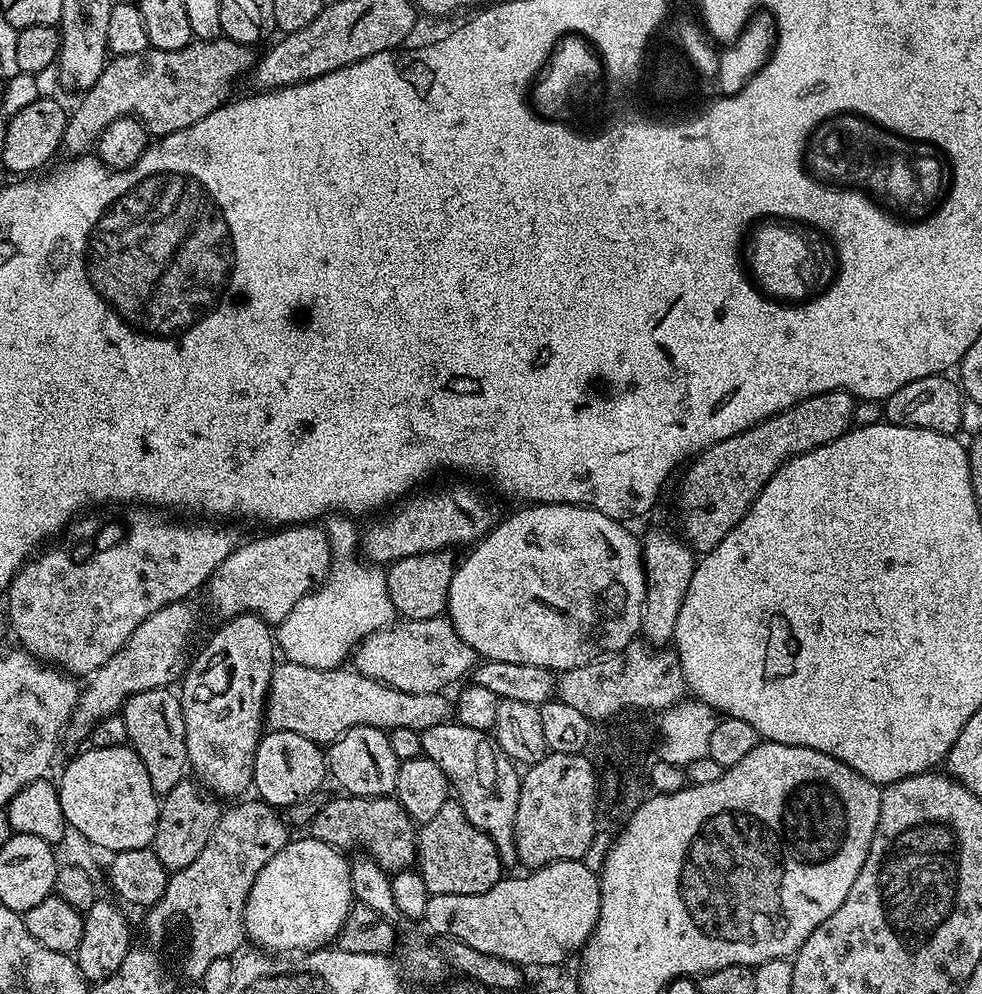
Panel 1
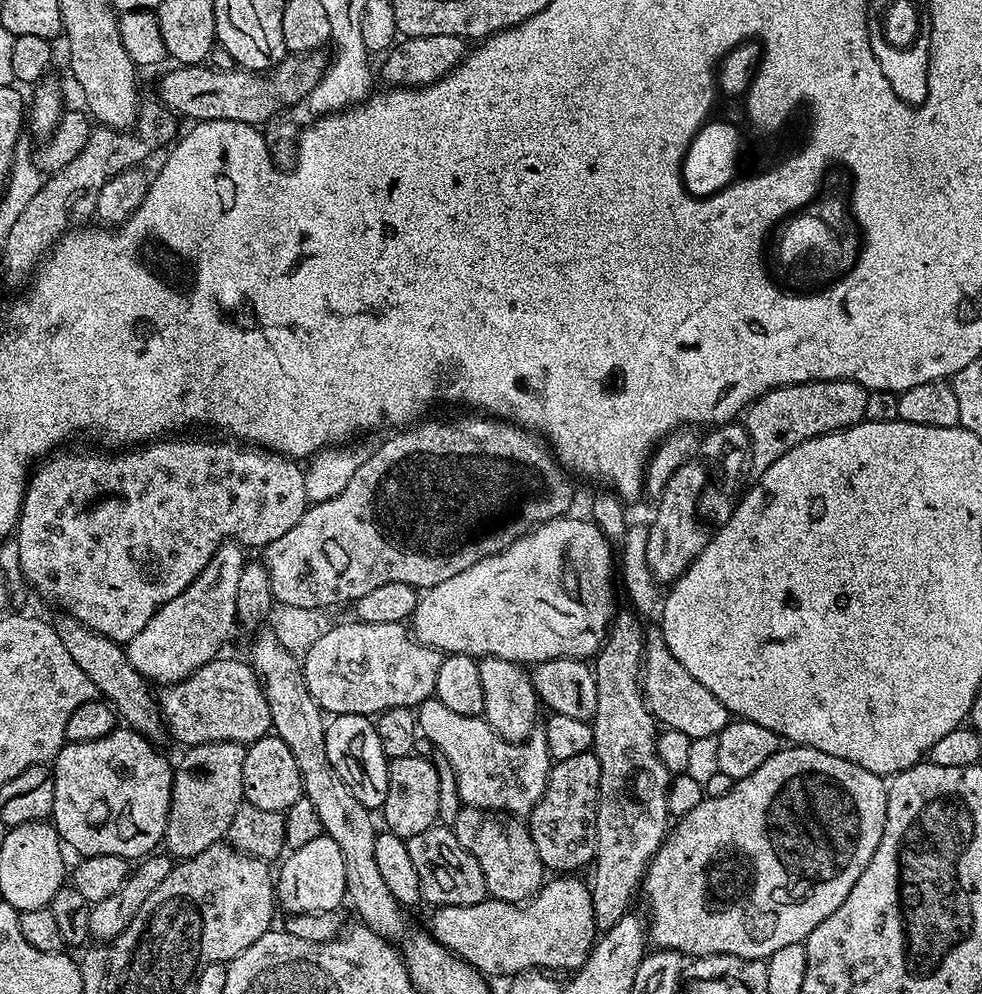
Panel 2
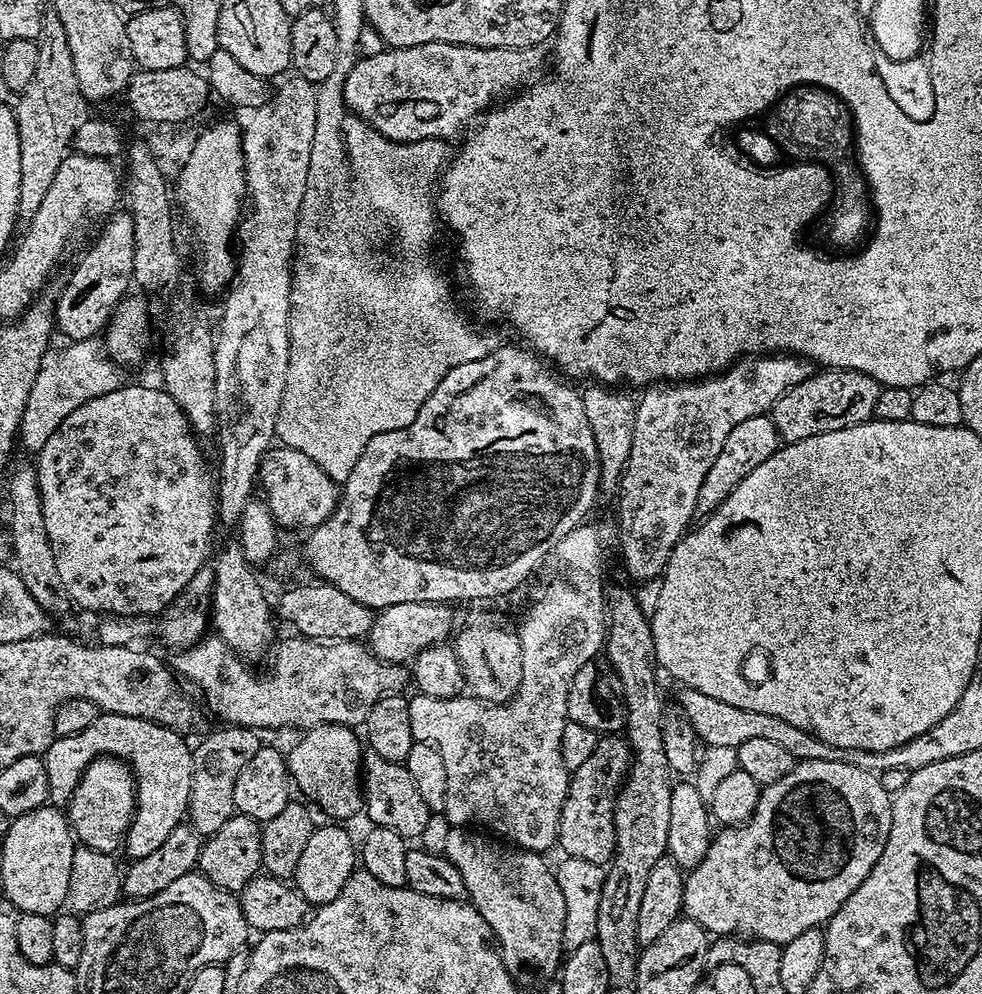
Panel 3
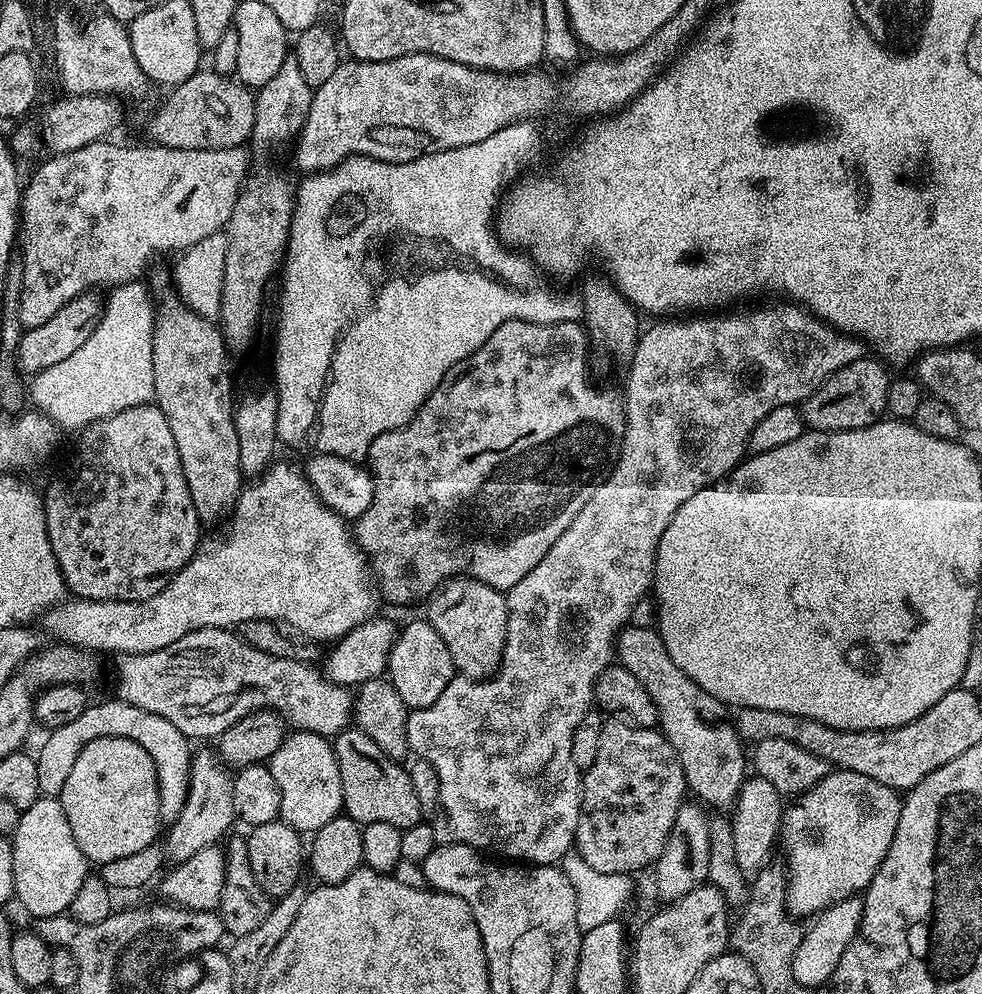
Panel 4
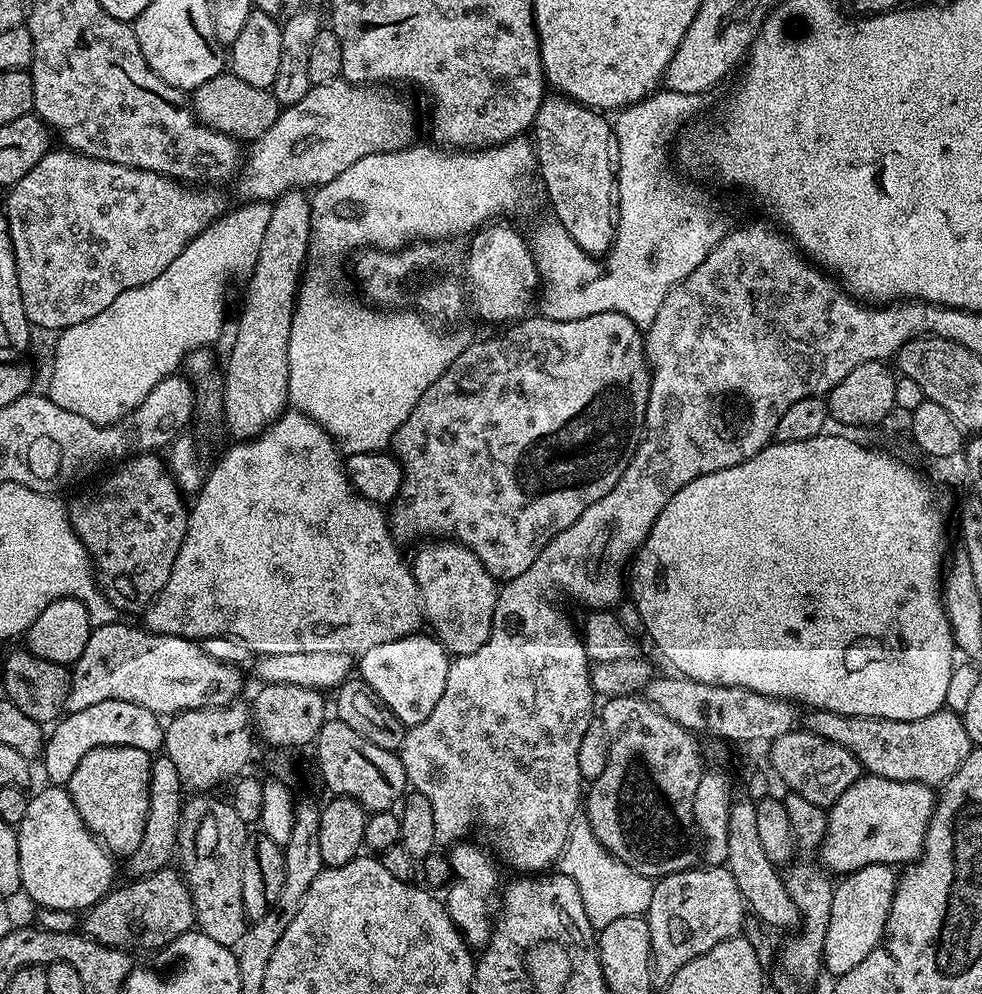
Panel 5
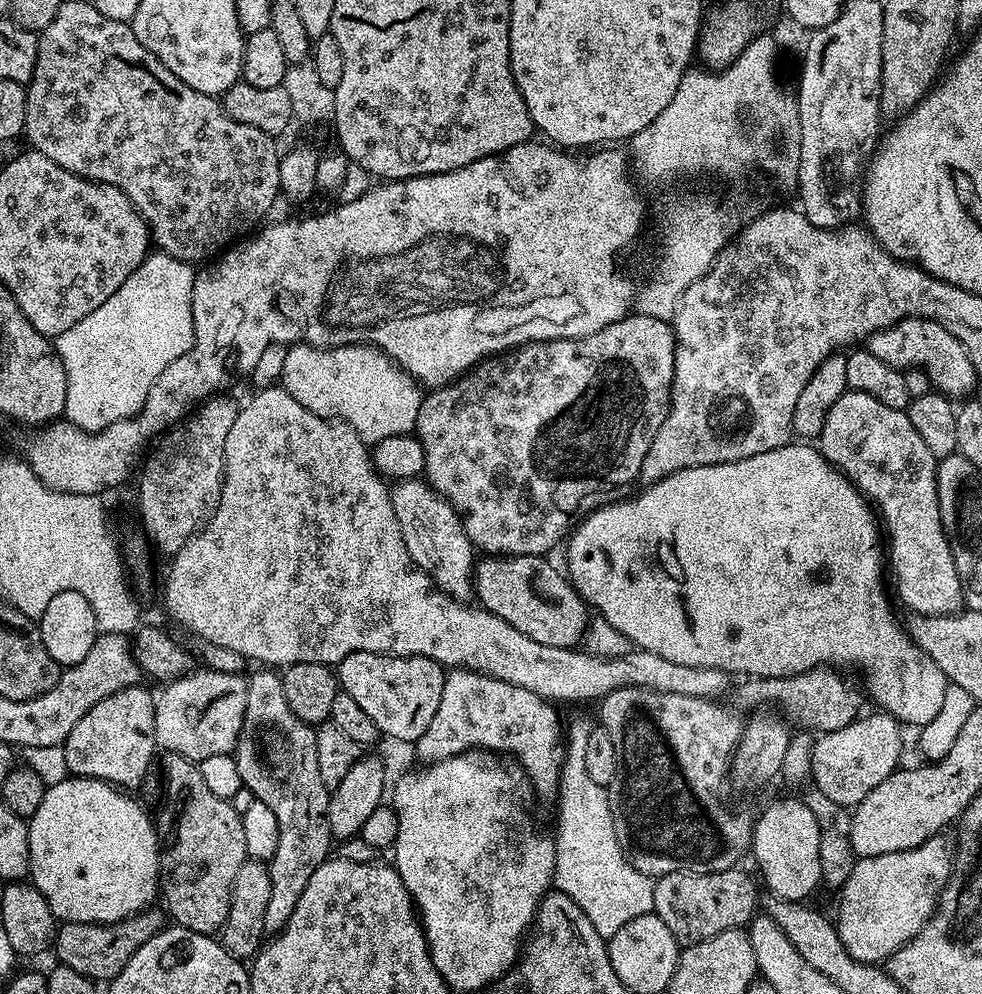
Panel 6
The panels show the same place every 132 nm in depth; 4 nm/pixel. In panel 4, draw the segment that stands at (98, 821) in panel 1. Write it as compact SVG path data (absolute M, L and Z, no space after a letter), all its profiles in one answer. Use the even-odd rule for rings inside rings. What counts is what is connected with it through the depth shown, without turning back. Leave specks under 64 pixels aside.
M111 698L112 700L104 700L101 704L96 702L89 703L86 710L82 710L82 714L78 714L78 718L74 718L74 722L69 722L66 726L58 726L51 729L47 733L48 736L44 740L44 745L40 748L40 753L35 753L34 759L38 766L38 786L41 793L48 798L59 797L62 786L65 785L66 778L69 777L70 770L73 769L74 760L81 753L82 748L88 742L92 742L96 738L103 736L117 736L118 738L132 739L138 745L146 750L154 760L154 766L157 767L158 782L158 798L160 799L160 818L164 822L173 822L179 816L179 812L186 802L188 779L191 774L191 762L194 753L193 746L189 737L182 734L182 730L178 730L178 726L173 726L171 722L166 722L166 718L162 718L162 714L150 714L150 710L142 710L138 706L134 706L130 702L119 698Z

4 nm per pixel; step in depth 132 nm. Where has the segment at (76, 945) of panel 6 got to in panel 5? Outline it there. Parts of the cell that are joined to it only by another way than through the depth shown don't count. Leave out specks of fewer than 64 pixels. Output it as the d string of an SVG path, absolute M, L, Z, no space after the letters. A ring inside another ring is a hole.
M175 867L158 869L148 876L133 879L125 888L113 887L112 891L87 909L82 916L82 932L99 944L111 948L163 949L174 938L193 931L196 911L192 896L183 875Z

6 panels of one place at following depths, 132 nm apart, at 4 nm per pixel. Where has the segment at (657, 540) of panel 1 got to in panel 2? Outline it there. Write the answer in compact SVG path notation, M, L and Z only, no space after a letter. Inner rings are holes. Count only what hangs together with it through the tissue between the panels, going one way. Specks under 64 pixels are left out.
M743 423L722 424L711 429L708 437L699 441L696 454L664 483L664 490L655 501L656 513L648 524L646 562L653 580L661 586L671 586L706 550L716 530L732 516L736 487L740 475L750 460L748 431Z

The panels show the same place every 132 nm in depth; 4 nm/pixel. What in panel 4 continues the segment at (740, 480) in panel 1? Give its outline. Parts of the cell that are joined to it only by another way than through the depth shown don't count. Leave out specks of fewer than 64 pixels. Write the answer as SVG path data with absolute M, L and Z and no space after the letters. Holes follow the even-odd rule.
M861 358L842 366L832 376L828 376L826 382L822 382L822 386L818 386L818 390L814 390L814 394L810 394L803 400L804 422L811 431L841 432L842 430L858 430L875 424L887 413L886 390L888 389L890 373L879 364L879 362L881 363L879 359L876 359L877 361L868 359Z

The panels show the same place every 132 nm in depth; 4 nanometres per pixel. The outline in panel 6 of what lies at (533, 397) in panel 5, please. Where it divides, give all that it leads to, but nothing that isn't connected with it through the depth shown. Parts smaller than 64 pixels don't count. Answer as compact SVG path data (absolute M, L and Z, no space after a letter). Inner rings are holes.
M639 314L624 316L618 322L602 326L602 330L582 338L539 340L533 344L521 344L499 356L486 356L451 384L429 391L420 403L414 435L422 442L422 450L426 450L424 476L438 495L456 507L470 542L481 553L493 556L543 556L551 553L551 548L569 535L577 518L625 499L633 491L632 483L640 480L642 462L646 462L654 434L658 434L672 405L675 357L676 334L672 331L671 323Z

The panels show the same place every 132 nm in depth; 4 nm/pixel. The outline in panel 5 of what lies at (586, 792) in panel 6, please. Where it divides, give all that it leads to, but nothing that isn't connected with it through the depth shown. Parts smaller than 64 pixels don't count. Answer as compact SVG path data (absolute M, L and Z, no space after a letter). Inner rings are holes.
M577 822L569 830L568 841L558 859L558 871L573 880L574 886L578 886L586 918L592 923L593 929L610 926L610 922L617 918L644 916L648 911L653 881L630 870L626 862L611 856L602 846L602 842L594 838L594 830L590 830L587 822Z

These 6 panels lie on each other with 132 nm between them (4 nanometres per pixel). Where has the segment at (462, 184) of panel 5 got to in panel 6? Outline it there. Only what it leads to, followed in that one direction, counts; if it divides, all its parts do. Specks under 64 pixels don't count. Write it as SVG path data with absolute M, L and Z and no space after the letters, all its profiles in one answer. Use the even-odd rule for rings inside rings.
M293 344L284 356L284 373L279 383L290 394L290 398L302 402L306 410L323 416L326 420L343 420L349 424L365 444L371 446L382 438L407 436L415 429L420 403L425 393L409 372L397 366L389 356L373 348L371 344L343 344L340 348L316 348L312 344Z

